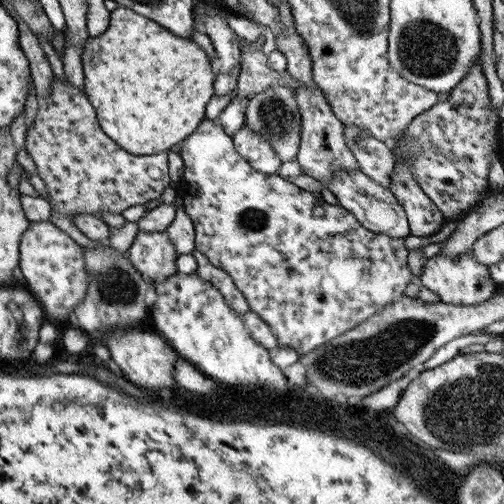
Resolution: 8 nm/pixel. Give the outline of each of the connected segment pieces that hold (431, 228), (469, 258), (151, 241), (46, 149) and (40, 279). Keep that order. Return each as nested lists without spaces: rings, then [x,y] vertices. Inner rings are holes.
[[[396,155],[396,166],[390,178],[389,189],[406,213],[411,236],[430,237],[439,232],[446,218],[426,196],[416,179],[412,178],[408,166],[406,164],[402,166],[402,162],[398,162],[398,155]]]
[[[467,250],[455,257],[441,252],[435,257],[429,258],[423,264],[418,284],[435,292],[444,304],[453,304],[454,306],[480,304],[492,298],[501,289],[501,286],[490,276],[488,267],[476,260],[472,250]]]
[[[138,232],[134,238],[134,244],[130,246],[125,253],[128,255],[131,263],[139,270],[145,277],[150,278],[153,284],[156,281],[161,281],[166,277],[178,273],[176,269],[176,258],[179,256],[178,251],[168,240],[165,232]]]
[[[60,77],[51,80],[50,100],[37,100],[38,110],[34,124],[27,128],[25,149],[34,161],[40,178],[45,182],[46,190],[54,201],[56,211],[71,221],[78,213],[86,213],[100,217],[101,212],[121,214],[136,204],[144,204],[149,200],[159,199],[170,186],[168,151],[153,155],[134,155],[120,148],[104,131],[96,119],[96,109],[78,87],[65,83]]]
[[[30,221],[22,236],[19,251],[19,267],[26,278],[26,289],[52,319],[68,321],[87,291],[89,274],[84,264],[83,248],[51,221]]]

